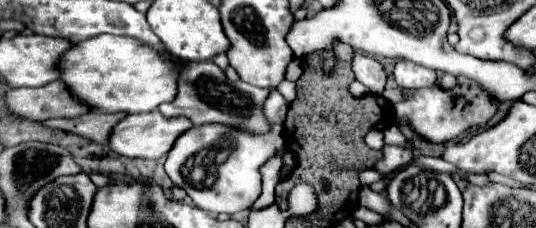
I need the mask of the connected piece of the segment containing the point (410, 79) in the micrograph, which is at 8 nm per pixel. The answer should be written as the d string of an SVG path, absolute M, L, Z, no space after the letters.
M398 60L394 68L394 80L400 88L426 88L436 84L436 72L408 60Z

